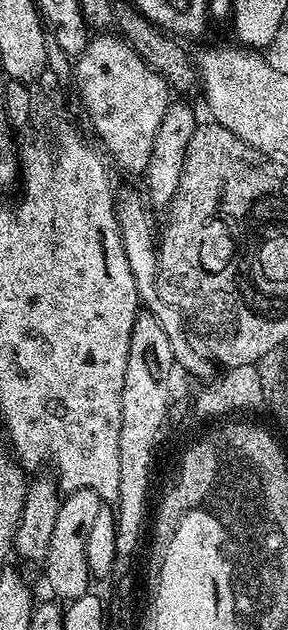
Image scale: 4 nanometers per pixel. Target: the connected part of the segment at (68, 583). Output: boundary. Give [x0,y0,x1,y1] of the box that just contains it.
[43,490,103,600]

